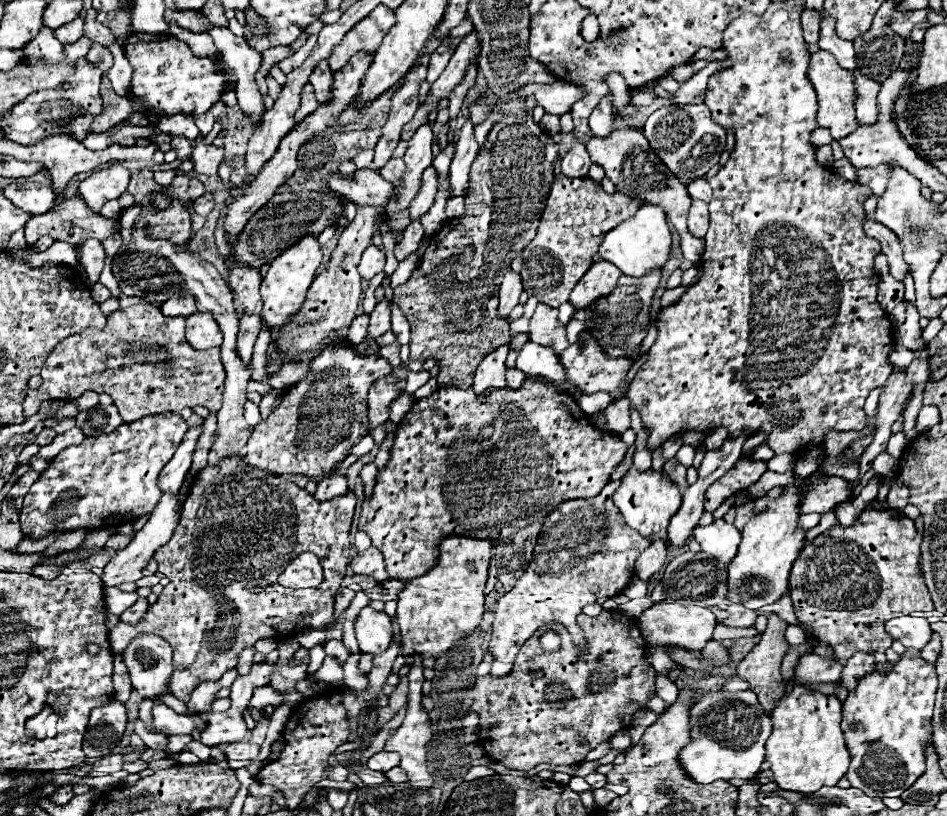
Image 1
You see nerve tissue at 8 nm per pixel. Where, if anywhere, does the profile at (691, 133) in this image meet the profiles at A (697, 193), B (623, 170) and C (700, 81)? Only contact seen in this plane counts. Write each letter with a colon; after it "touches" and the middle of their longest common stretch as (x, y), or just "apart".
A: touches (695, 179)
B: touches (660, 160)
C: touches (687, 103)

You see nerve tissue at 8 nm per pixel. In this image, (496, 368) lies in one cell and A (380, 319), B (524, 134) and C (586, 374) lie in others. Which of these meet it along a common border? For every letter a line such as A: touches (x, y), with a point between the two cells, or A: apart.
A: apart
B: touches (483, 359)
C: apart

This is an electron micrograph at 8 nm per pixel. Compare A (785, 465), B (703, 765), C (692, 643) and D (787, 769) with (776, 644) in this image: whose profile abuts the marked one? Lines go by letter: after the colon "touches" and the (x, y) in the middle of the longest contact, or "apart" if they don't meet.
A: apart
B: touches (758, 701)
C: apart
D: touches (777, 703)

